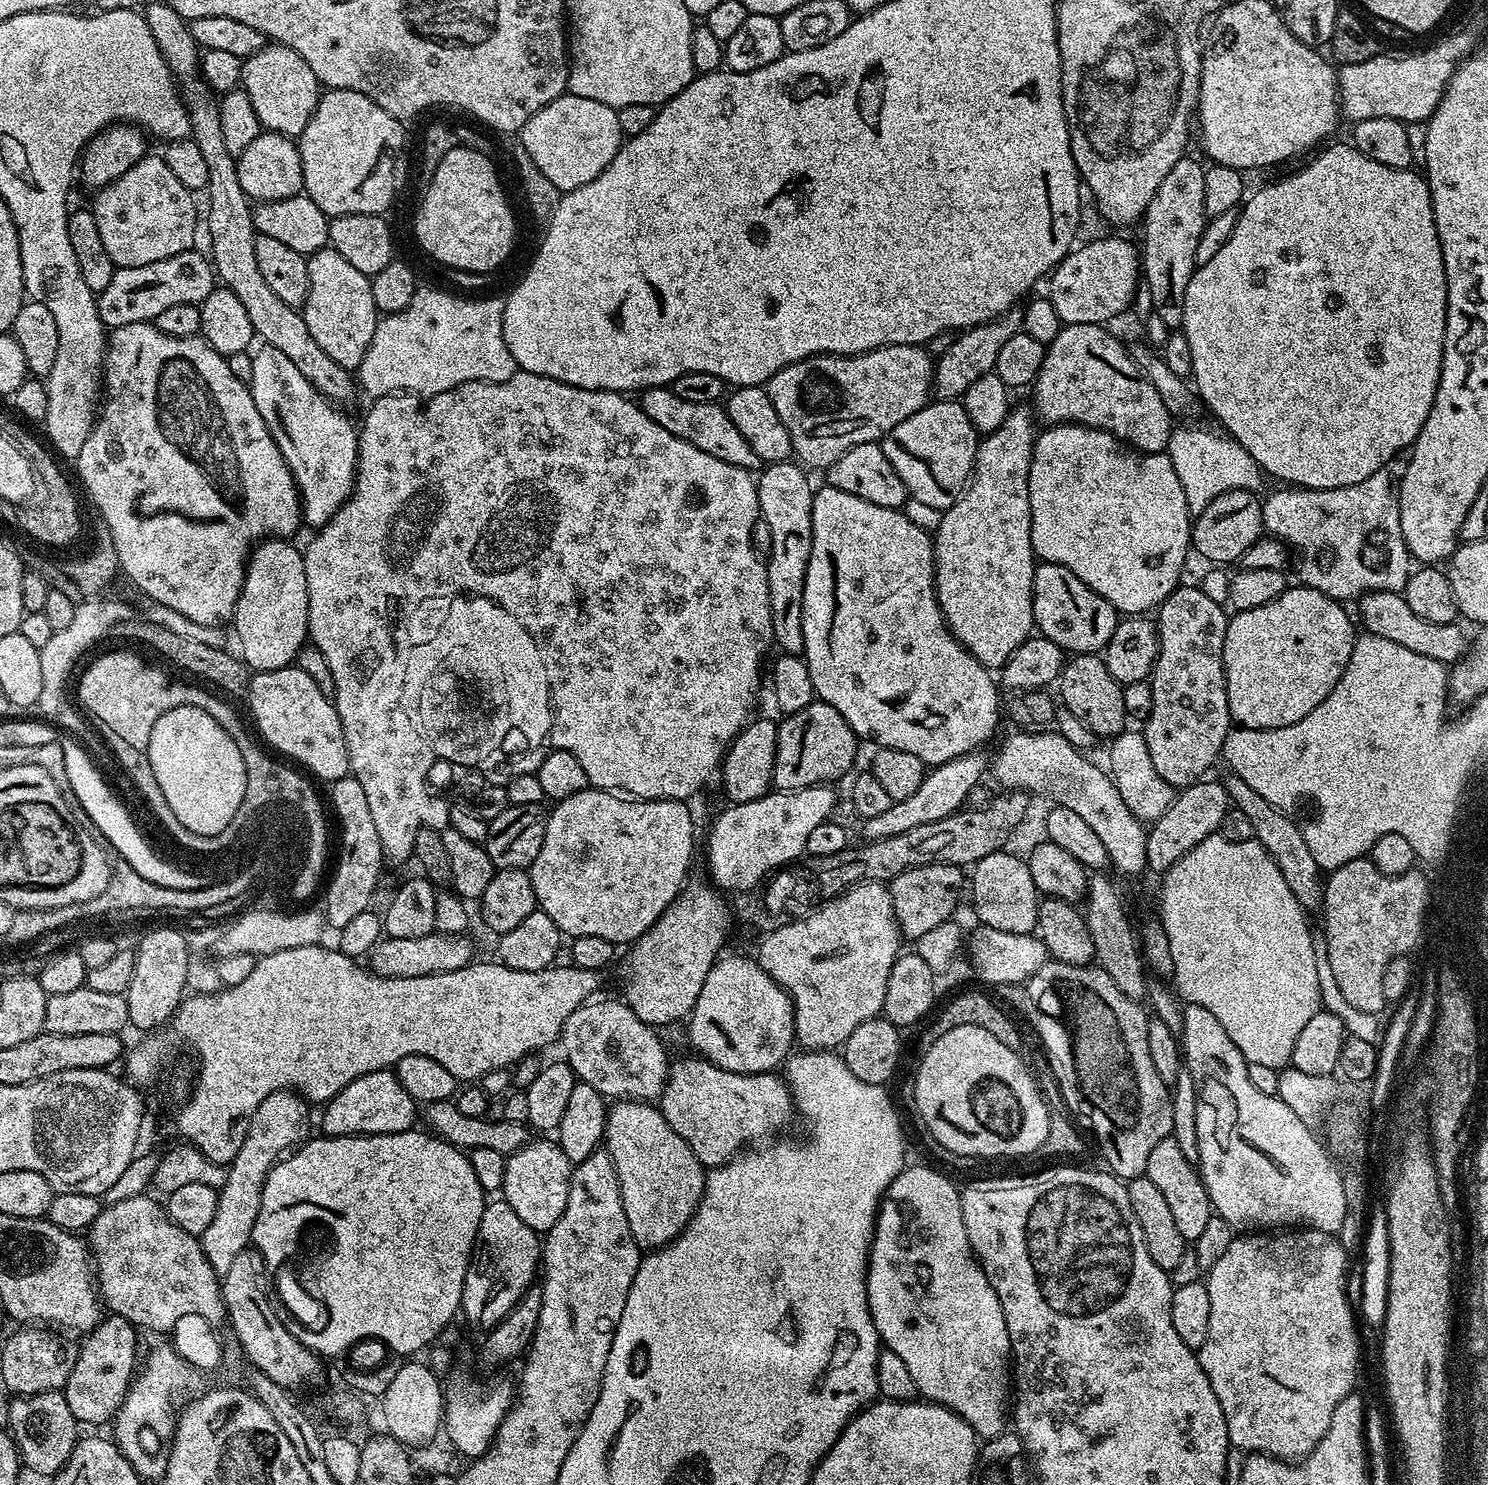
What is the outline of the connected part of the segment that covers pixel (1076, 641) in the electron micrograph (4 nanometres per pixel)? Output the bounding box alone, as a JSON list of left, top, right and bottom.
[1032,563,1118,654]

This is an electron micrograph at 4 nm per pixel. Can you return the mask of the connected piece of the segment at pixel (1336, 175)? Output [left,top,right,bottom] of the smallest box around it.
[1182,143,1448,488]

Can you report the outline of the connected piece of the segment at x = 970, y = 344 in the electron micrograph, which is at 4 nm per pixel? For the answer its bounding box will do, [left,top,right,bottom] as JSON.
[932,306,1024,400]

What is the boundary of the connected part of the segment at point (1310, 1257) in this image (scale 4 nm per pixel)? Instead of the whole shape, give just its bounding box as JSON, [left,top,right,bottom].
[1198,1230,1362,1462]

